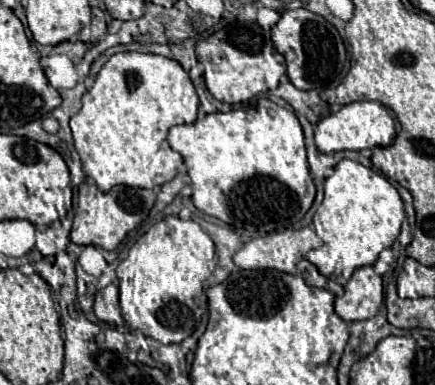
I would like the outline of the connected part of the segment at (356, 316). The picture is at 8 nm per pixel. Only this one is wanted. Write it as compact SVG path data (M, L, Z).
M370 265L354 271L350 281L344 285L344 295L336 299L334 309L346 321L362 321L374 317L384 301L382 277L374 273Z

